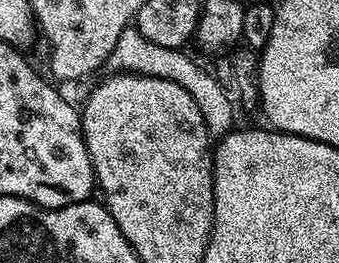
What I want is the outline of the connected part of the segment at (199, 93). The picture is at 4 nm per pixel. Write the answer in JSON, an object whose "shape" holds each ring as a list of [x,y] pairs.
{"shape":[[[131,25],[127,27],[124,33],[120,33],[120,41],[116,41],[116,47],[114,52],[110,54],[108,63],[118,73],[151,75],[152,77],[160,77],[168,81],[176,81],[176,85],[184,85],[184,89],[188,89],[188,93],[192,93],[196,105],[200,105],[202,116],[211,136],[221,137],[229,134],[235,126],[235,104],[230,104],[230,99],[226,96],[225,89],[218,84],[217,77],[209,75],[204,68],[197,67],[185,55],[186,53],[185,50],[176,47],[165,47],[164,45],[156,45],[152,41],[148,41],[139,33],[137,26]]]}

